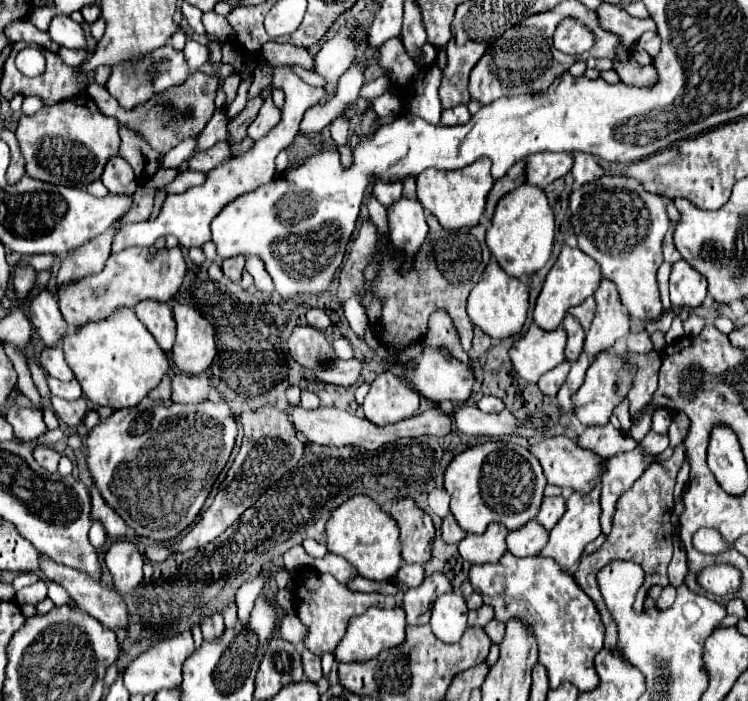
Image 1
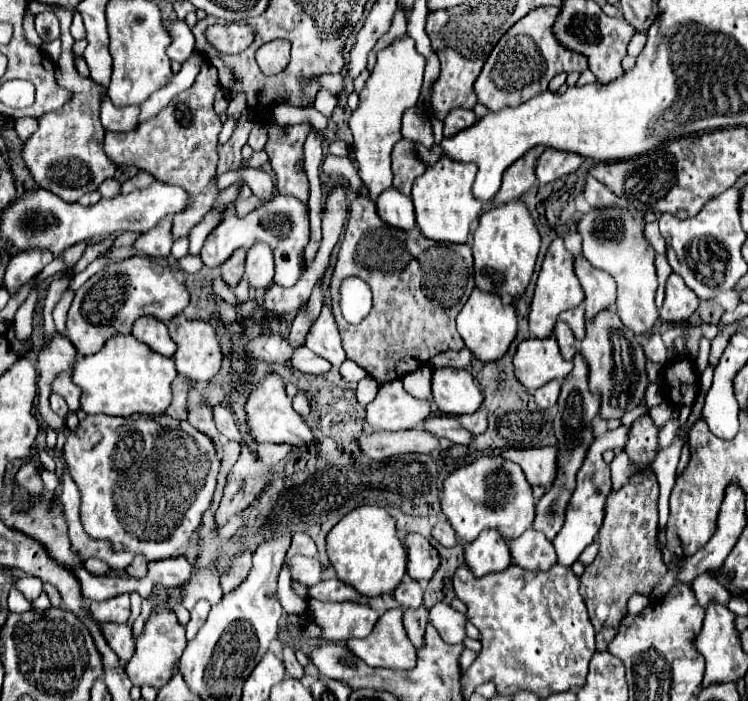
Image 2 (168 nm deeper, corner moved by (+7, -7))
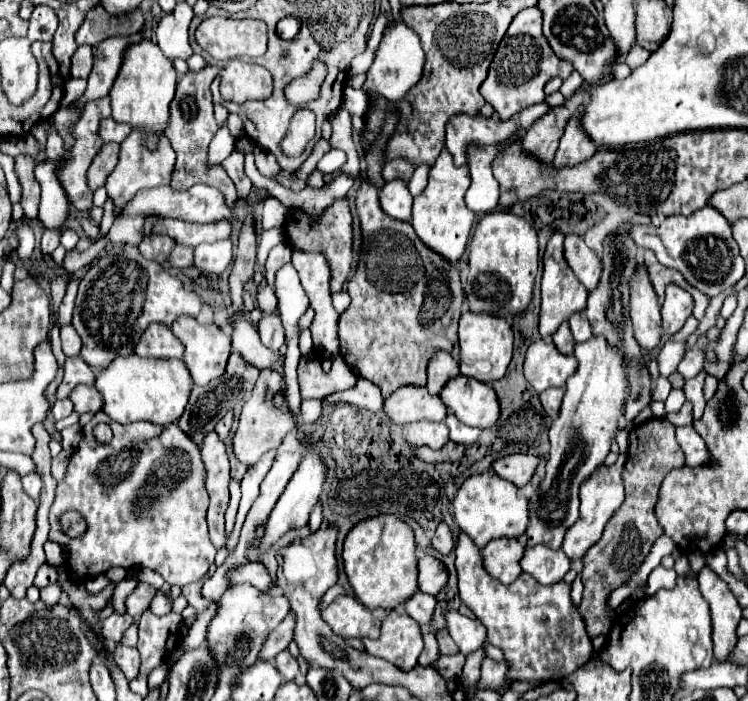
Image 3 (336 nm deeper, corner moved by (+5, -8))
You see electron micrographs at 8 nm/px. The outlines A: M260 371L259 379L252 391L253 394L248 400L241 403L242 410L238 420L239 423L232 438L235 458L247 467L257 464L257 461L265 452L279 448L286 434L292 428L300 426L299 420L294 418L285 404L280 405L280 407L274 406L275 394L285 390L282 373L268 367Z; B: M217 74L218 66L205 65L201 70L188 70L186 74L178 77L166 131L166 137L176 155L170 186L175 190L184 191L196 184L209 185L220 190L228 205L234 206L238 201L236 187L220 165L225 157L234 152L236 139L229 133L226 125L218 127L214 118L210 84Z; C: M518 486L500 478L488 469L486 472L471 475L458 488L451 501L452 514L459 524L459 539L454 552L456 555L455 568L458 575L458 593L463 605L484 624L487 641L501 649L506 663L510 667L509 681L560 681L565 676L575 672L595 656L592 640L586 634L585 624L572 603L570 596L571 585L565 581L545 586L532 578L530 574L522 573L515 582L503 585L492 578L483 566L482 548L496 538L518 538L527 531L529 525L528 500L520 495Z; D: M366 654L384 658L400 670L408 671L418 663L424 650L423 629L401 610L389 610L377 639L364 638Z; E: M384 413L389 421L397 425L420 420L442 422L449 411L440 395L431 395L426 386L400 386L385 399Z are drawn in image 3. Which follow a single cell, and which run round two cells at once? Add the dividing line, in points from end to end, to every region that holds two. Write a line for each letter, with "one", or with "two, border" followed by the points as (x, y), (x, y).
A: one
B: two, border (218, 127), (208, 144), (206, 162), (209, 166), (219, 165)
C: two, border (461, 531), (471, 540), (480, 549)
D: one
E: one

